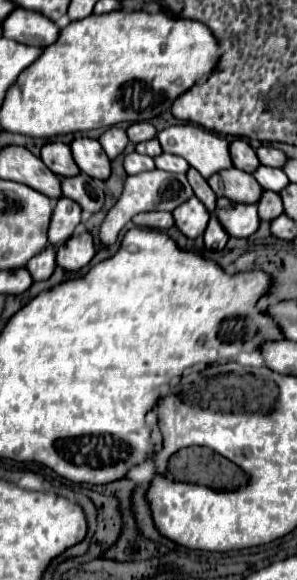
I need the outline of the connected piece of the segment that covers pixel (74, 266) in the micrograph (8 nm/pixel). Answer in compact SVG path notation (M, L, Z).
M83 232L79 236L71 236L65 244L59 246L57 266L61 266L67 272L79 272L91 262L93 256L95 256L93 236L89 232Z

